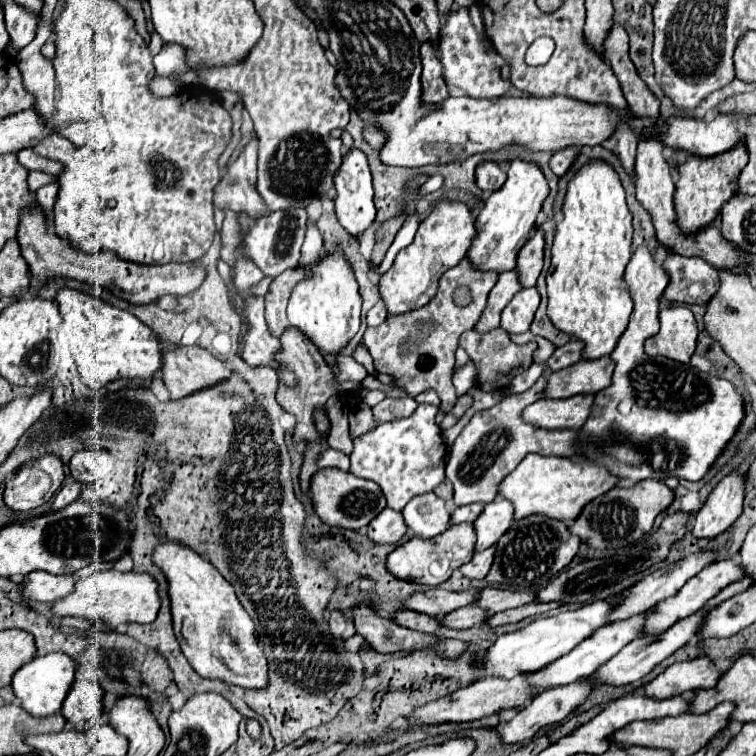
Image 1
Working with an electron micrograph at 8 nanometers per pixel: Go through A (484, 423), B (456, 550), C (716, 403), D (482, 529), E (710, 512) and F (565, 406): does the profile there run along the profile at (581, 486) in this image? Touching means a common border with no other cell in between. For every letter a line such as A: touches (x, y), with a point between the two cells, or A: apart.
A: touches (523, 458)
B: apart
C: touches (599, 465)
D: touches (509, 502)
E: apart
F: apart

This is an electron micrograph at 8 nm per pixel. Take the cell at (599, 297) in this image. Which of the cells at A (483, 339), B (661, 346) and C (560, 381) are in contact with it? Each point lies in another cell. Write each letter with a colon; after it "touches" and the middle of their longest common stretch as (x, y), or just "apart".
A: apart
B: apart
C: touches (595, 358)

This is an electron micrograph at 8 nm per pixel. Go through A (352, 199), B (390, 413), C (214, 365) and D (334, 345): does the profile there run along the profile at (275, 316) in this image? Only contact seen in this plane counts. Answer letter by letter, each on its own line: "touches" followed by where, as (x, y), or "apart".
A: apart
B: apart
C: apart
D: touches (290, 292)

